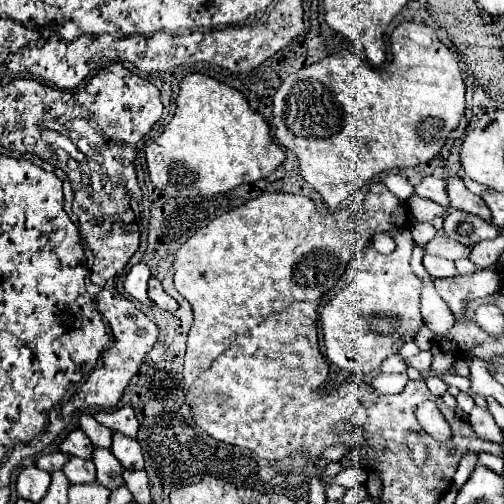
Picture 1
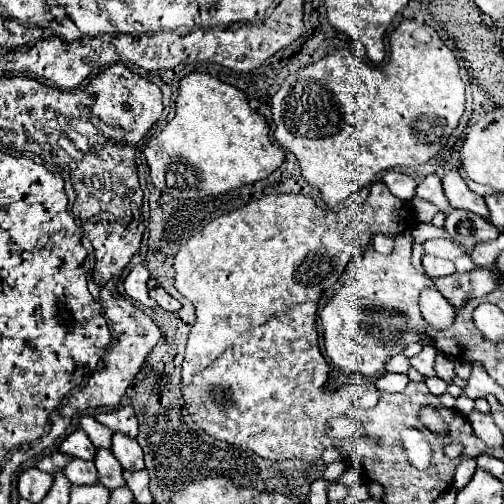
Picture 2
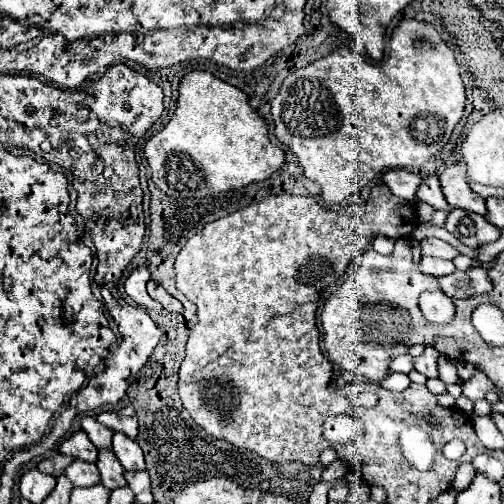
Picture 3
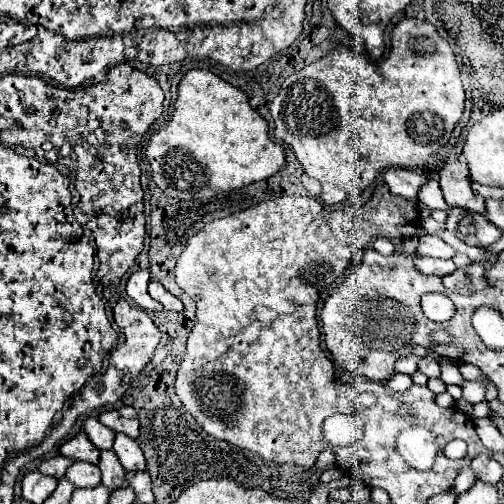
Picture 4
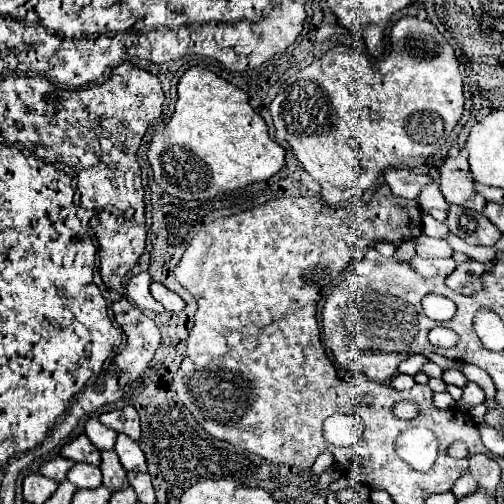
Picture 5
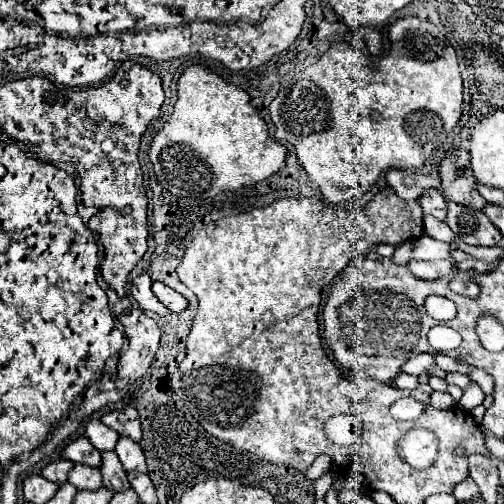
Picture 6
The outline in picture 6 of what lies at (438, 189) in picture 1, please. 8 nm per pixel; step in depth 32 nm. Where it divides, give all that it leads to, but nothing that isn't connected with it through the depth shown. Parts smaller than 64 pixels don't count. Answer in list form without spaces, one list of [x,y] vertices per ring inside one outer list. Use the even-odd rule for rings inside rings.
[[[428,190],[422,198],[420,198],[420,204],[424,208],[426,214],[430,214],[434,210],[434,206],[446,206],[446,200],[444,196],[440,196],[438,190]]]

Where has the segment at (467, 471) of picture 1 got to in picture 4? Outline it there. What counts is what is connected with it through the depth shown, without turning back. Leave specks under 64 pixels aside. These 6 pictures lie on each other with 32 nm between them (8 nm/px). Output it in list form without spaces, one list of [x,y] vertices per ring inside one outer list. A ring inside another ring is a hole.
[[[466,466],[466,468],[462,468],[462,470],[460,470],[460,476],[456,478],[456,482],[454,482],[454,488],[452,488],[452,490],[460,496],[460,494],[468,492],[474,484],[476,484],[476,478],[474,478],[474,474],[472,474],[472,468],[470,468],[470,466]]]

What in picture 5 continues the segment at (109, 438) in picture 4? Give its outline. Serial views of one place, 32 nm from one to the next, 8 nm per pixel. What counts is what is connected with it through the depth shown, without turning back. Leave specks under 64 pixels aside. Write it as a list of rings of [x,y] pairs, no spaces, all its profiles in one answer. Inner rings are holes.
[[[90,418],[86,422],[86,436],[90,438],[90,442],[102,452],[102,450],[114,450],[114,444],[116,444],[116,438],[118,434],[112,432],[110,428],[106,428],[100,420],[96,418]]]

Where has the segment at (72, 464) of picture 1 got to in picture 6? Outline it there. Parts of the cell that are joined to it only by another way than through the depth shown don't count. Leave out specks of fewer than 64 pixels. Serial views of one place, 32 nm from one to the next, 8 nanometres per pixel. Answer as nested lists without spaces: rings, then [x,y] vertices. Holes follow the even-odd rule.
[[[74,466],[68,482],[74,484],[78,490],[98,490],[102,486],[102,474],[98,468],[88,468],[88,466]]]

